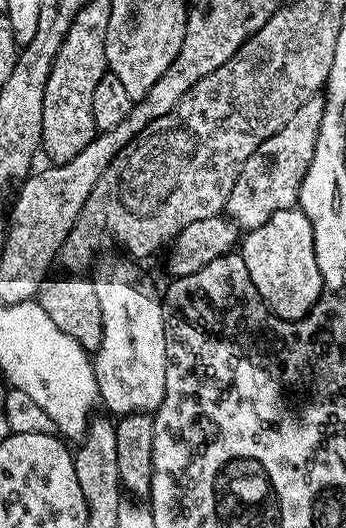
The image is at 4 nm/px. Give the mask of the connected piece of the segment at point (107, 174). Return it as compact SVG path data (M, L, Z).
M116 155L95 183L79 217L60 247L58 261L60 260L67 273L85 273L85 269L93 262L97 252L108 249L113 243L126 248L133 259L139 260L138 258L146 258L174 240L173 232L160 232L160 236L156 236L156 232L148 232L148 228L144 228L144 220L140 220L140 216L135 216L135 213L132 213L130 208L125 208L119 200L119 191L120 157Z

